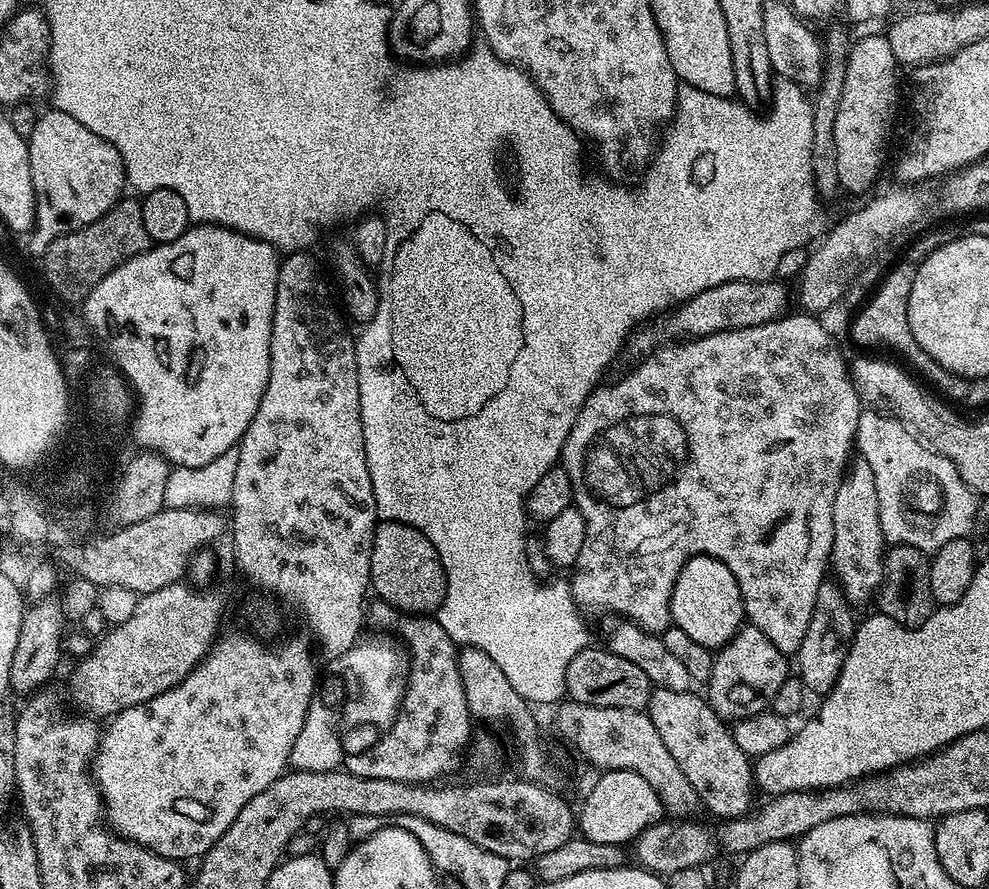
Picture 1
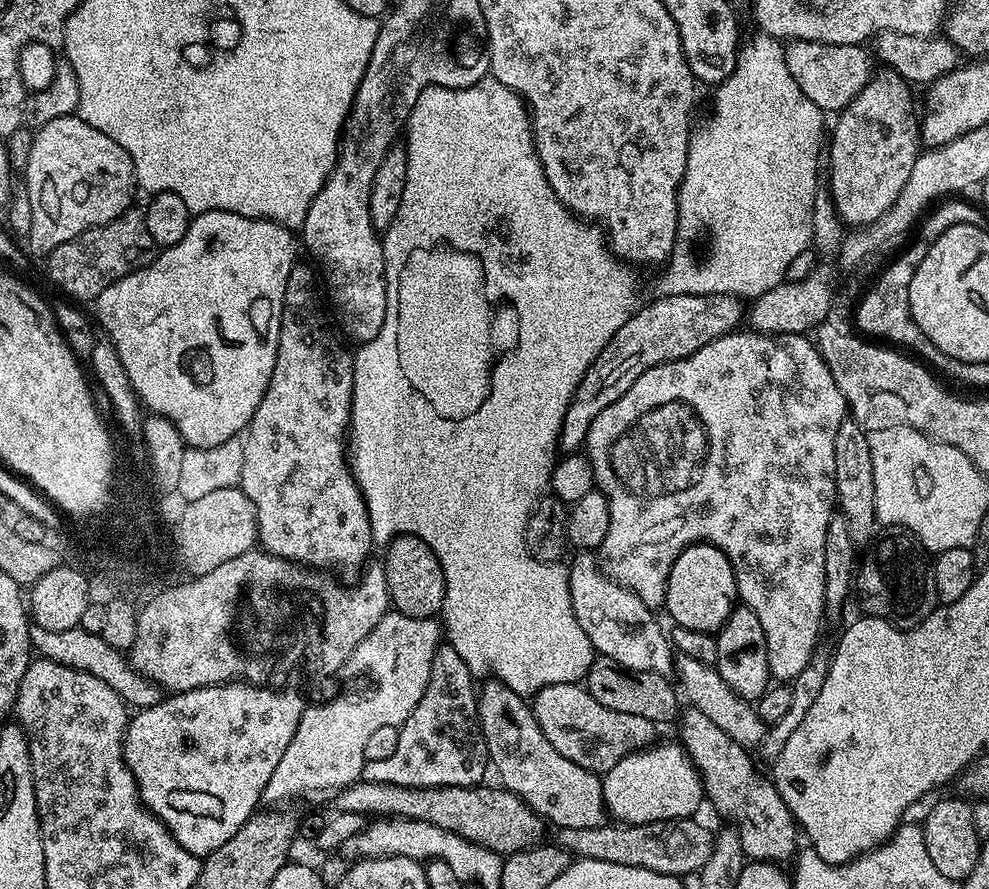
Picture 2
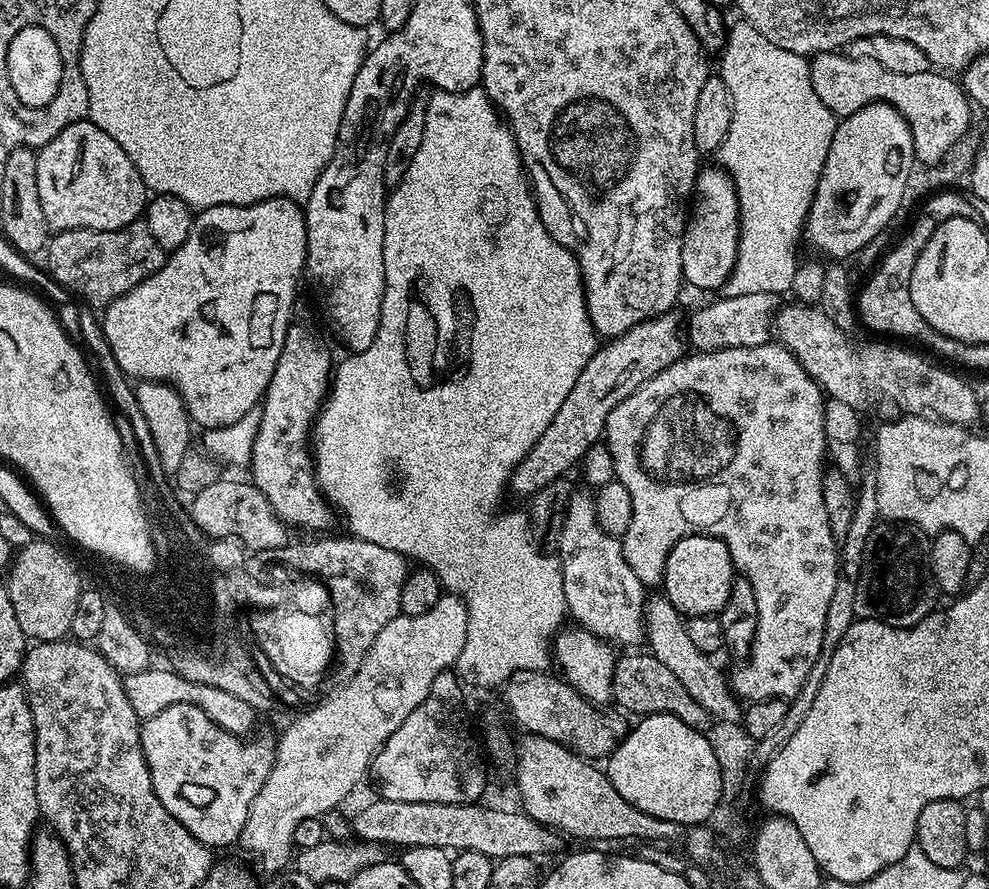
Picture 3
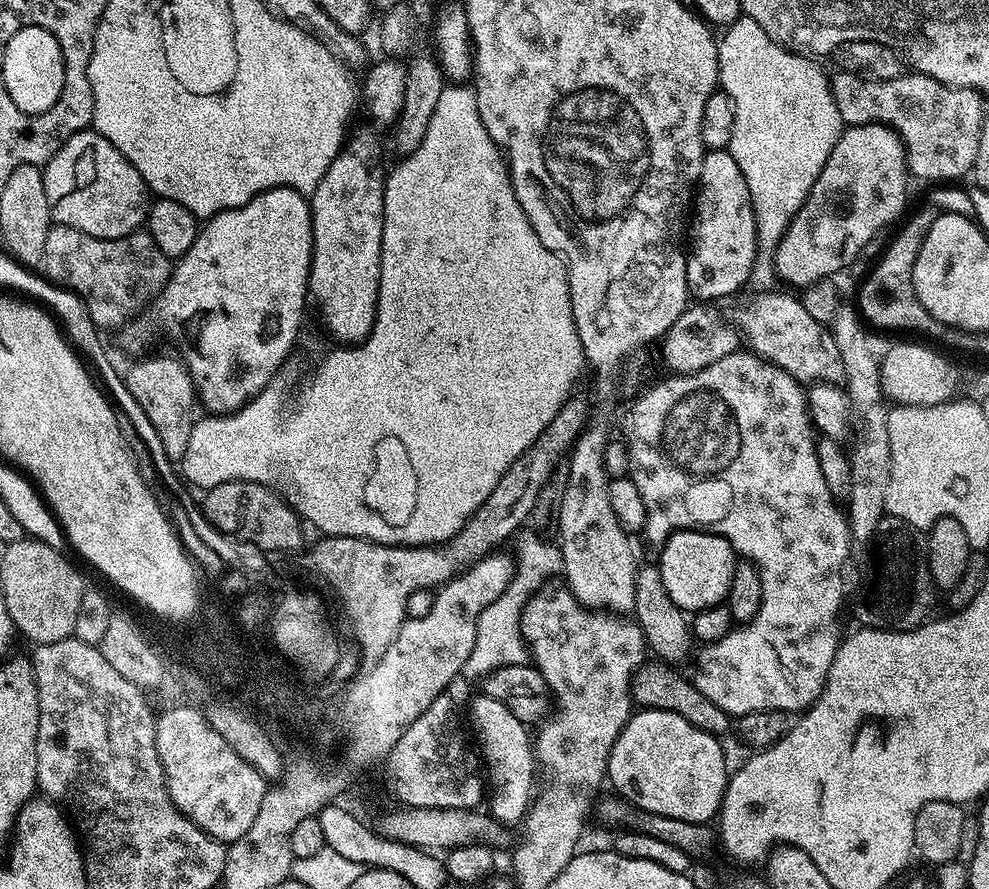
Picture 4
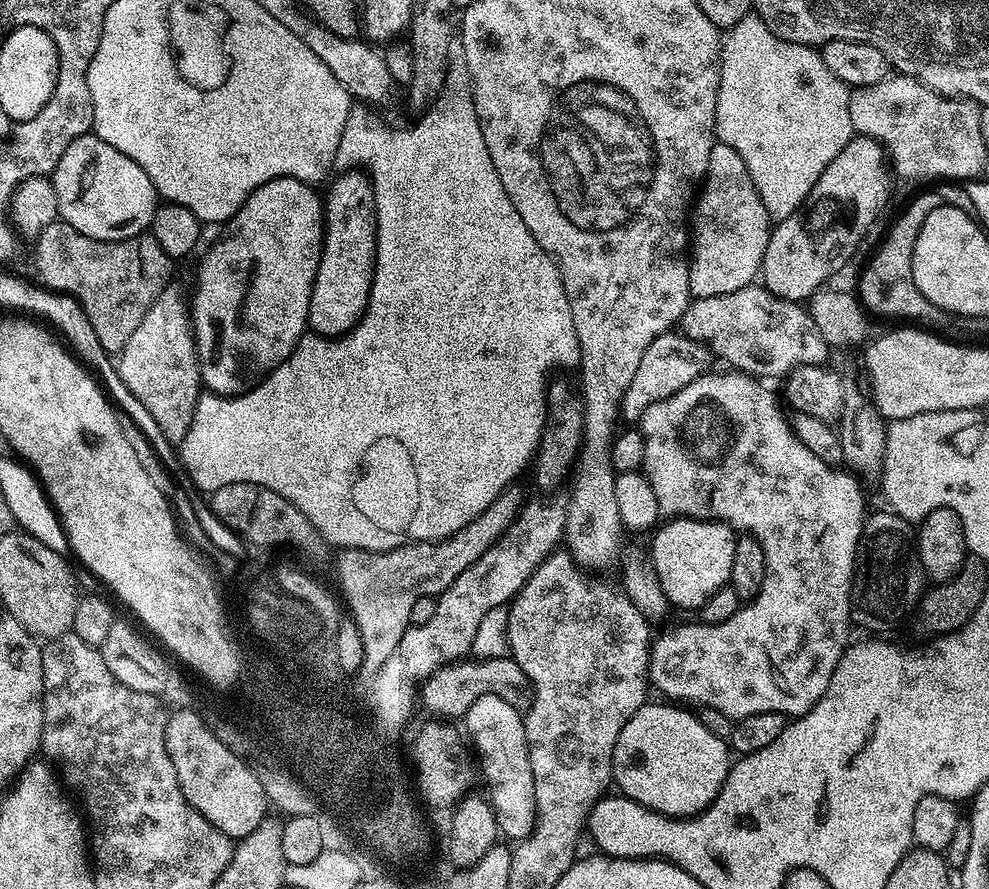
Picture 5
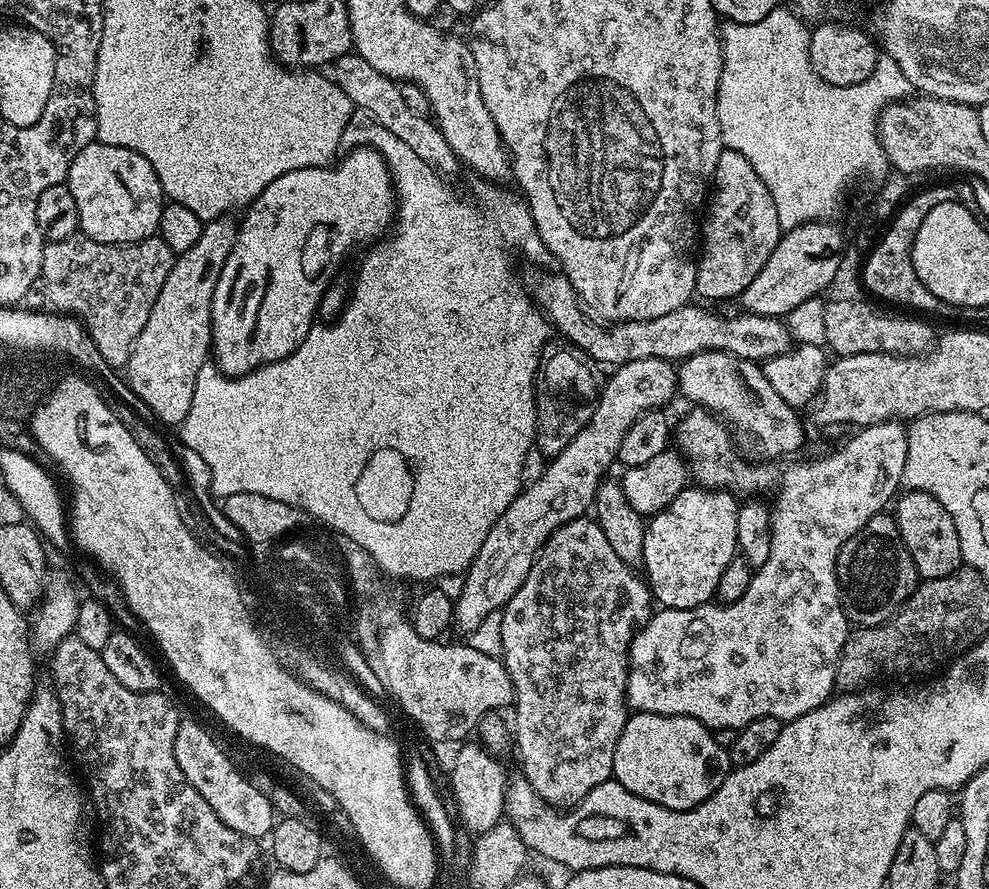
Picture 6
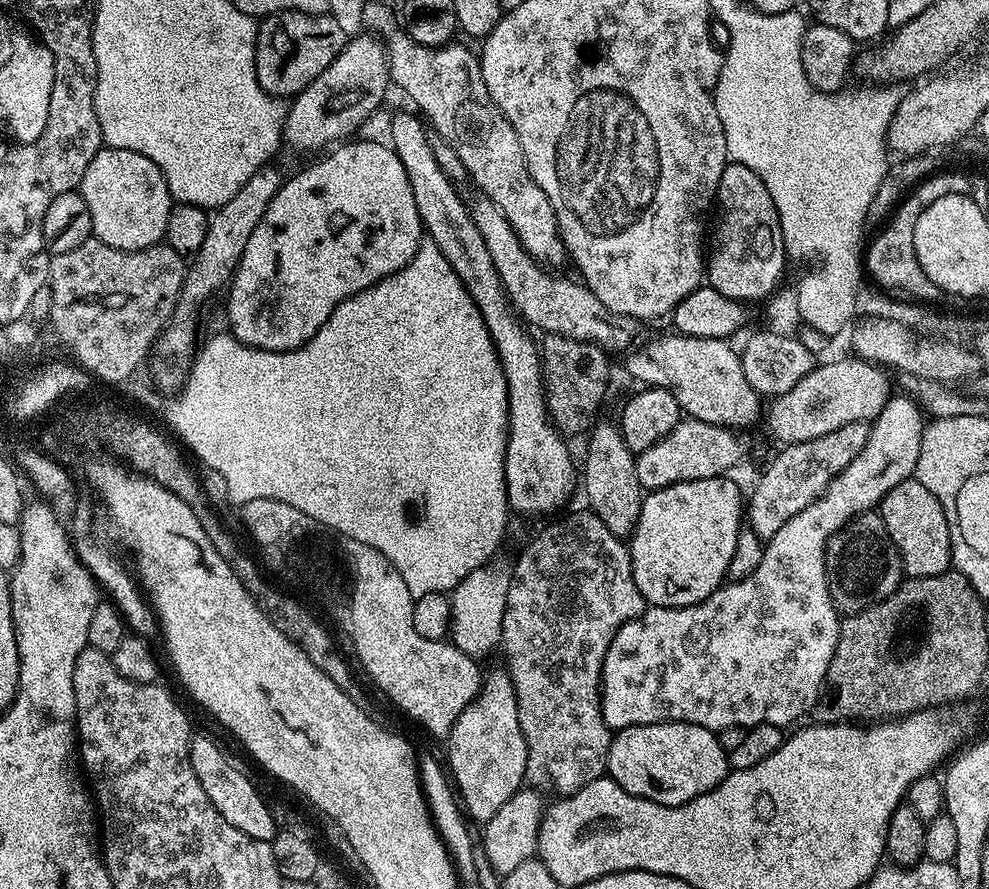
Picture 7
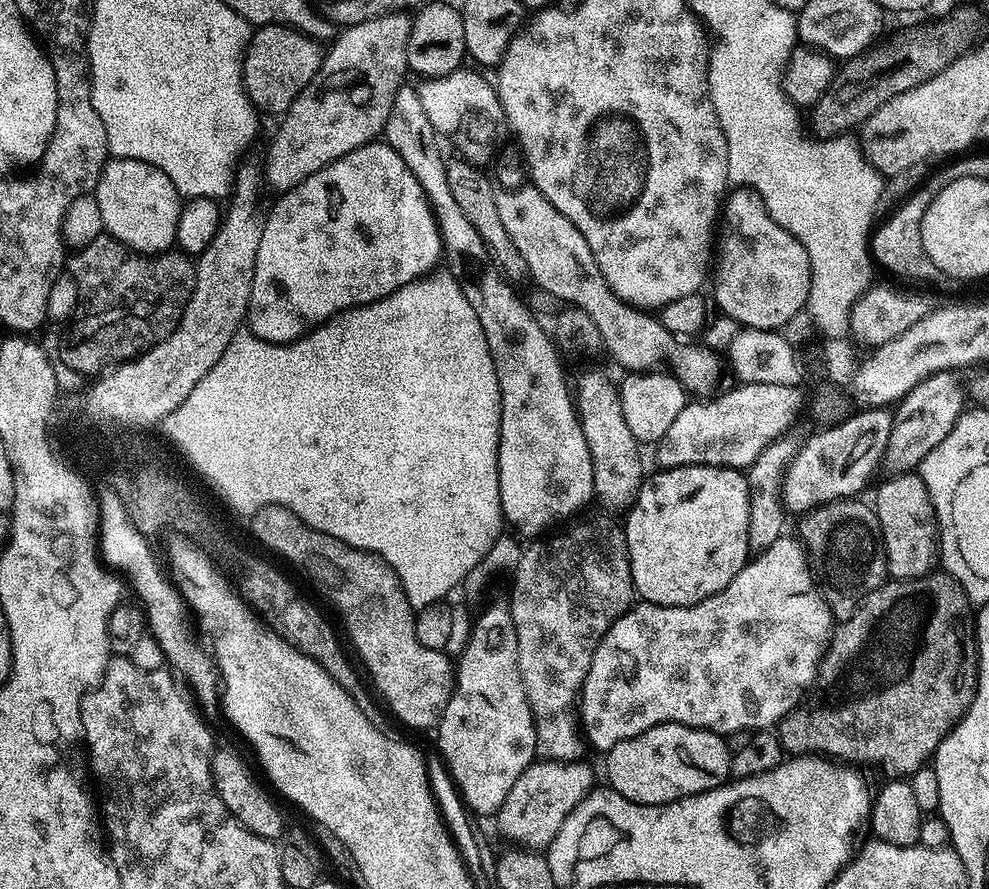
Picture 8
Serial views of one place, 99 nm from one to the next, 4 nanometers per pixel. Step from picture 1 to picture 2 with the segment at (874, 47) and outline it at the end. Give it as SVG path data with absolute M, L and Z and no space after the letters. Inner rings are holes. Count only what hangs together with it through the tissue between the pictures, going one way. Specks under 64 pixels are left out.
M880 70L873 75L871 80L868 80L862 90L855 98L844 108L844 111L835 117L836 125L831 125L830 140L832 136L832 145L827 145L826 148L826 170L828 166L828 180L826 180L827 187L831 191L833 204L836 207L837 214L845 225L848 226L863 226L865 224L872 224L878 218L882 218L882 214L886 214L886 210L890 208L892 203L896 200L898 194L902 190L902 186L906 186L906 178L910 178L910 170L914 170L914 162L918 155L918 147L921 143L920 126L918 123L918 116L912 113L912 92L908 81L903 80L897 72L891 70Z

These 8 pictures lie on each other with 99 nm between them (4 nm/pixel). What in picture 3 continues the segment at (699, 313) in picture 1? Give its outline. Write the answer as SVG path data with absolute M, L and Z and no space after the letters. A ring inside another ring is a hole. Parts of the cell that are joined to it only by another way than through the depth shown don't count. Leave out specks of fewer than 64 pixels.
M676 314L644 320L622 335L611 337L605 344L608 344L605 348L604 345L597 347L590 362L586 362L582 374L578 374L578 382L574 382L570 394L566 394L566 402L562 402L550 426L546 426L542 438L538 438L526 458L518 462L512 472L511 491L530 498L542 490L542 486L550 486L550 482L567 477L568 471L575 464L577 467L595 444L601 443L610 410L634 394L634 390L641 388L647 380L681 359L686 352L682 343L682 320Z

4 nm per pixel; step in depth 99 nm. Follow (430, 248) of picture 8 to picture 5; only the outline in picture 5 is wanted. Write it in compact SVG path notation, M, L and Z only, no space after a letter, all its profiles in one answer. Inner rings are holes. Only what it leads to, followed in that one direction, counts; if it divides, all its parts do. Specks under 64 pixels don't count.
M280 176L277 180L266 182L246 198L243 206L236 209L232 219L227 221L223 229L224 237L209 250L202 264L200 274L200 290L192 304L194 319L194 335L196 338L196 354L200 358L200 378L203 387L209 392L215 392L217 396L240 396L256 387L268 373L273 372L276 367L287 360L296 349L296 343L300 341L301 336L305 335L308 328L308 307L310 306L310 294L318 274L320 265L320 253L324 250L325 235L325 201L315 192L311 183L295 180L289 176Z

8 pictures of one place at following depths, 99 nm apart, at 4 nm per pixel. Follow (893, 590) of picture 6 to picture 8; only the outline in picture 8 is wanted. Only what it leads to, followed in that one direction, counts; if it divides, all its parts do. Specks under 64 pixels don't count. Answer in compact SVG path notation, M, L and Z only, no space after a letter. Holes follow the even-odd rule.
M845 498L821 504L801 520L804 521L800 524L798 536L818 581L820 595L828 604L833 621L848 620L857 604L885 583L888 576L884 539L876 509L871 503L863 504L860 498Z

